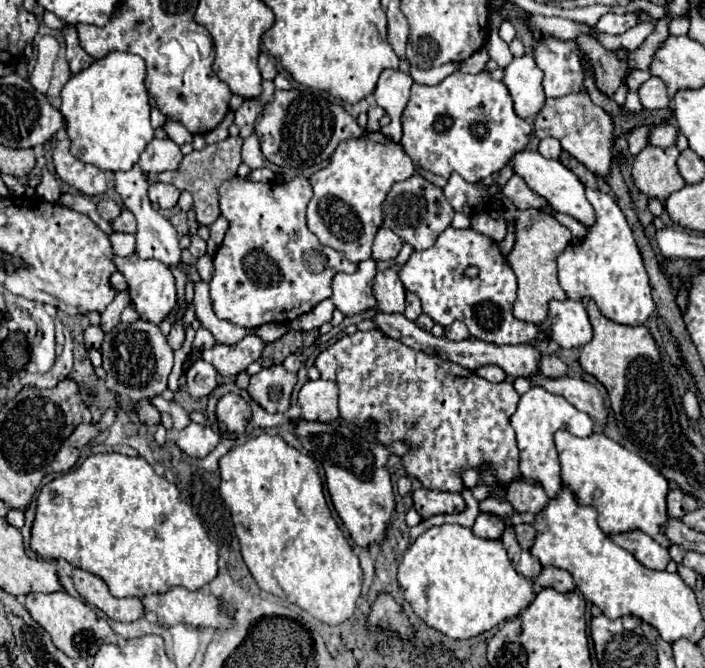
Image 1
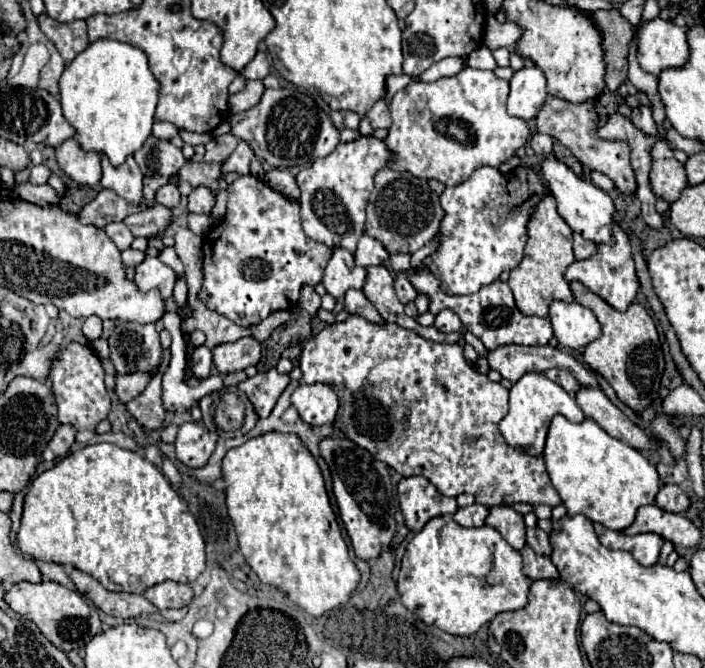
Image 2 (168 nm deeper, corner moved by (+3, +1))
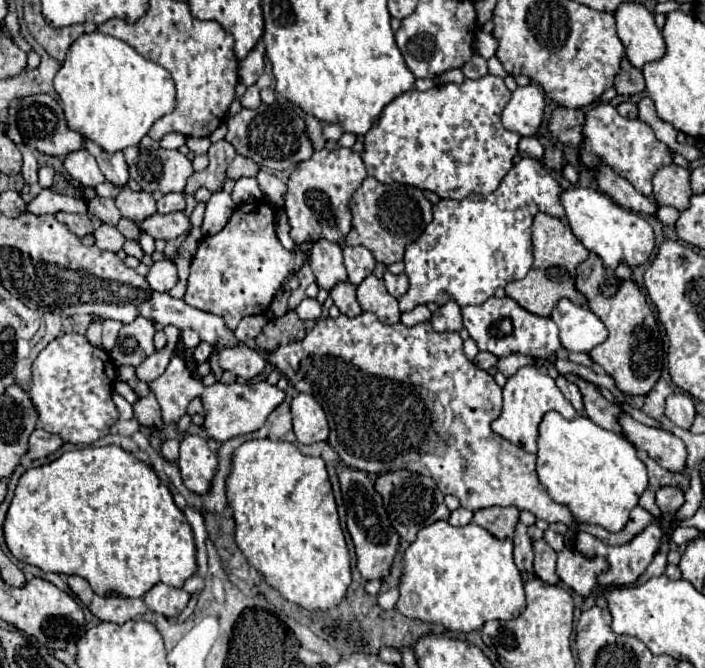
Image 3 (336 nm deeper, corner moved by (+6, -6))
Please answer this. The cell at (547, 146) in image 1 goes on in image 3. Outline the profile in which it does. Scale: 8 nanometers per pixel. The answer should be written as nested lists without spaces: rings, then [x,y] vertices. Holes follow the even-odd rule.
[[[522,137],[518,143],[518,155],[520,157],[534,157],[534,159],[542,159],[544,149],[540,145],[540,141],[536,137]]]

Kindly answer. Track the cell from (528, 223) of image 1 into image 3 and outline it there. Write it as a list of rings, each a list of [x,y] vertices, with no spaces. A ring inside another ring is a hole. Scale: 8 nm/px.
[[[538,213],[532,223],[532,243],[534,243],[534,267],[528,271],[524,279],[512,281],[506,285],[506,295],[518,301],[526,311],[534,315],[548,317],[554,305],[562,297],[570,297],[576,305],[586,305],[586,297],[576,291],[576,267],[588,259],[590,251],[576,239],[572,229],[546,213]]]

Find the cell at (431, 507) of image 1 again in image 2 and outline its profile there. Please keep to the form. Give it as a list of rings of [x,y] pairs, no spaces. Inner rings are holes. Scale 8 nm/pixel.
[[[421,476],[403,478],[397,484],[397,496],[399,496],[399,508],[403,508],[405,524],[411,532],[419,532],[431,518],[455,514],[457,512],[457,500],[447,498],[437,492],[437,488]]]

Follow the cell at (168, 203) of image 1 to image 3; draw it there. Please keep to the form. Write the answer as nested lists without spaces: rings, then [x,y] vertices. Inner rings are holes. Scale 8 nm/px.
[[[168,193],[156,201],[158,213],[174,213],[174,211],[184,211],[184,209],[186,209],[186,201],[182,193]]]

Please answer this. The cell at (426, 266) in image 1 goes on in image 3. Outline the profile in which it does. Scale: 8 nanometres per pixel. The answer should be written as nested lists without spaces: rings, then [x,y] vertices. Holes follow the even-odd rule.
[[[490,297],[482,305],[462,307],[462,319],[470,337],[476,341],[478,349],[490,351],[498,357],[504,357],[510,353],[520,353],[530,357],[550,357],[562,347],[558,339],[558,327],[552,321],[552,317],[534,315],[522,309],[510,297]]]

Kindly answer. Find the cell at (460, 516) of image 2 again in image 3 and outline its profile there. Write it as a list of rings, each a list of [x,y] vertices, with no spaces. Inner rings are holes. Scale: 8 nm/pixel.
[[[458,507],[458,509],[452,511],[452,515],[450,515],[448,521],[450,521],[450,525],[468,525],[470,523],[470,517],[472,517],[472,513],[468,509]]]

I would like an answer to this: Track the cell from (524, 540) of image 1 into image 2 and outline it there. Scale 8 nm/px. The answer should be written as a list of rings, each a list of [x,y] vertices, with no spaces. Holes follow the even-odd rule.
[[[527,528],[527,546],[531,546],[537,554],[551,554],[551,546],[549,546],[549,536],[547,532],[543,532],[541,528]]]

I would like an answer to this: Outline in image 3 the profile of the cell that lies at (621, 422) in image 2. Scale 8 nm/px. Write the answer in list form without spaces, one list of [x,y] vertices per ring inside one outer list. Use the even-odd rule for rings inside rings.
[[[622,413],[622,429],[636,449],[648,453],[664,469],[672,473],[686,469],[686,445],[674,433],[666,433],[660,427],[646,427],[626,413]]]

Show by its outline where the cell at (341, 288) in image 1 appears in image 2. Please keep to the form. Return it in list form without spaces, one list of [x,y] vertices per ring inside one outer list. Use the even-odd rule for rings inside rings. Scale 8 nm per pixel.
[[[333,248],[333,256],[325,268],[323,286],[335,300],[345,298],[347,290],[363,290],[367,270],[355,264],[355,256],[345,248]]]

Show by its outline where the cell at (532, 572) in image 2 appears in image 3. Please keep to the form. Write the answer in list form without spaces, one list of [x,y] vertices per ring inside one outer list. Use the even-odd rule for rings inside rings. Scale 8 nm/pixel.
[[[518,521],[518,525],[516,525],[512,541],[514,541],[514,563],[516,563],[516,567],[522,573],[524,571],[532,573],[532,559],[534,559],[532,541],[530,541],[530,537],[526,533],[526,525],[522,521]]]

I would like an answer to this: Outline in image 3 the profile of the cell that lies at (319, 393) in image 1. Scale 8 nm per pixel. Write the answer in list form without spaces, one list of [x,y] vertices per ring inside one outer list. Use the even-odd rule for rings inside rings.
[[[298,393],[292,401],[292,419],[296,439],[312,445],[328,439],[328,421],[322,407],[308,393]]]

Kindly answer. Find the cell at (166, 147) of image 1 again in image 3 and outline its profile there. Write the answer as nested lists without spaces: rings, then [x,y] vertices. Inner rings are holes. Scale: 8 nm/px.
[[[148,135],[136,147],[126,147],[122,153],[124,153],[124,159],[128,163],[130,177],[148,193],[152,193],[152,191],[162,191],[162,193],[180,191],[182,193],[186,187],[186,179],[194,173],[192,161],[186,155],[182,155],[180,151],[162,149],[160,143],[150,139]]]

